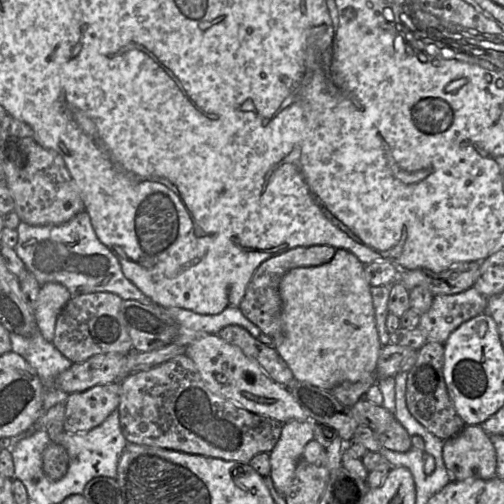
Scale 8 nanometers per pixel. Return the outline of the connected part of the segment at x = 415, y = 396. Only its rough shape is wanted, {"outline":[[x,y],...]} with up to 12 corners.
{"outline":[[427,342],[408,372],[407,408],[446,441],[466,425],[443,376],[444,345]]}

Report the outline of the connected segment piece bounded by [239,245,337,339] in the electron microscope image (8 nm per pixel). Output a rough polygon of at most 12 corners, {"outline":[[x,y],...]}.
{"outline":[[330,245],[299,246],[265,260],[239,305],[262,333],[283,330],[282,277],[326,264]]}

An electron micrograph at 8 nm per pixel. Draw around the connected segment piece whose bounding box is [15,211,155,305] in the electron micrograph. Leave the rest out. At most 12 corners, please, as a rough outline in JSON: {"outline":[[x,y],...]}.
{"outline":[[88,212],[20,222],[16,254],[40,286],[155,304],[124,275]]}

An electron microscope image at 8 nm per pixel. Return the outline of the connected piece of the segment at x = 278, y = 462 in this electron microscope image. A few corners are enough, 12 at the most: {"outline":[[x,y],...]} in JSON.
{"outline":[[309,421],[284,423],[269,453],[274,487],[285,499],[314,439]]}

